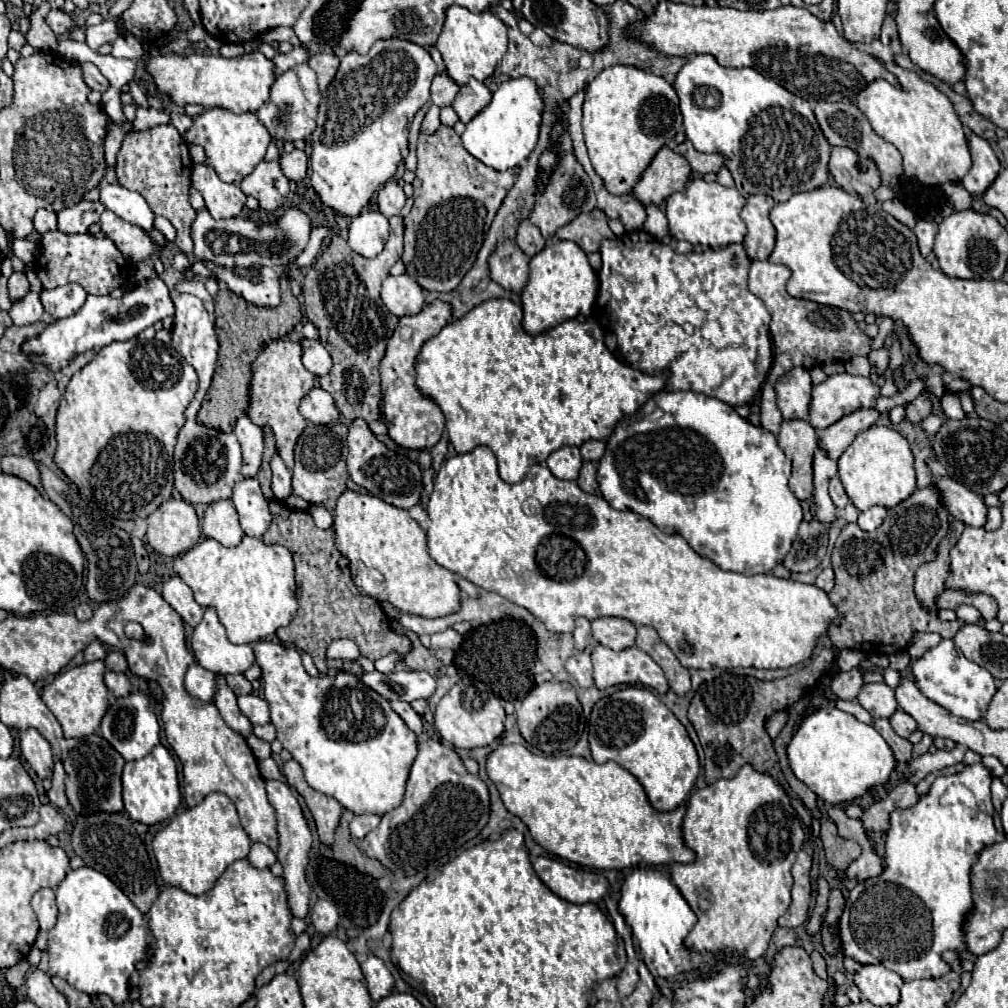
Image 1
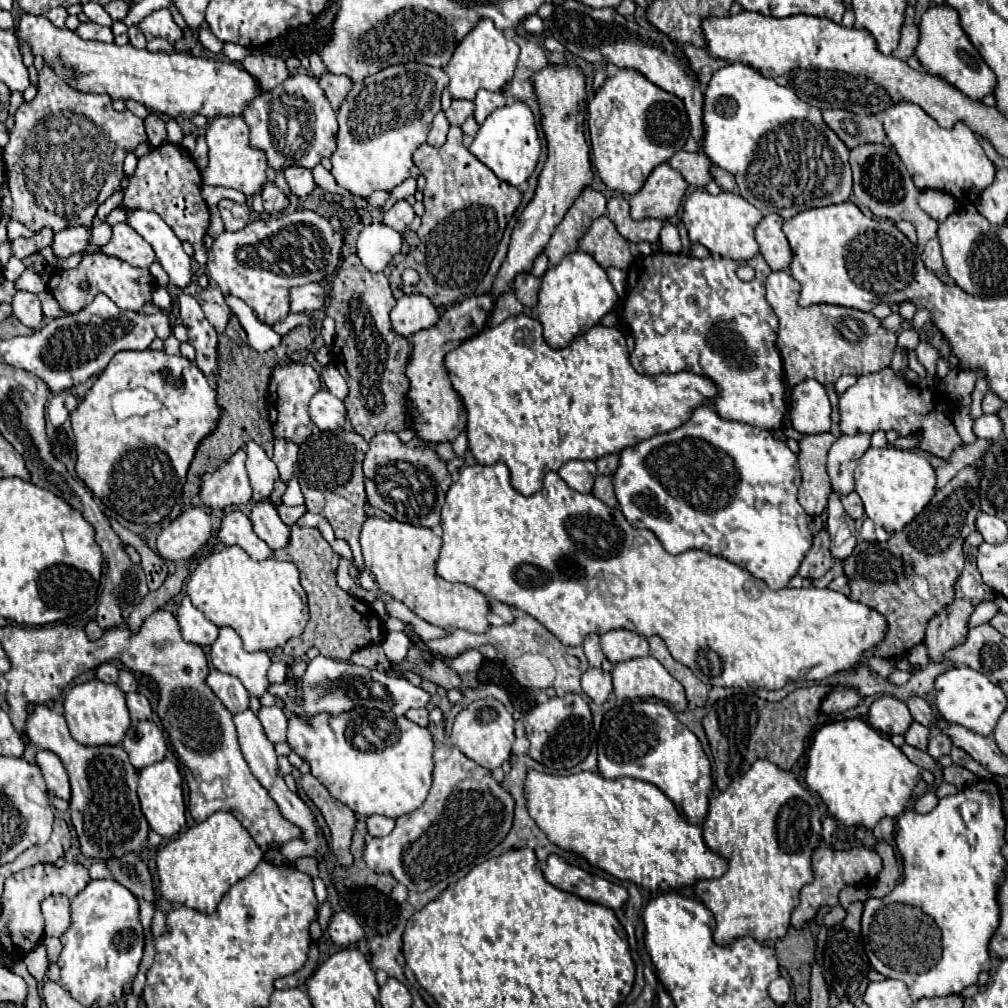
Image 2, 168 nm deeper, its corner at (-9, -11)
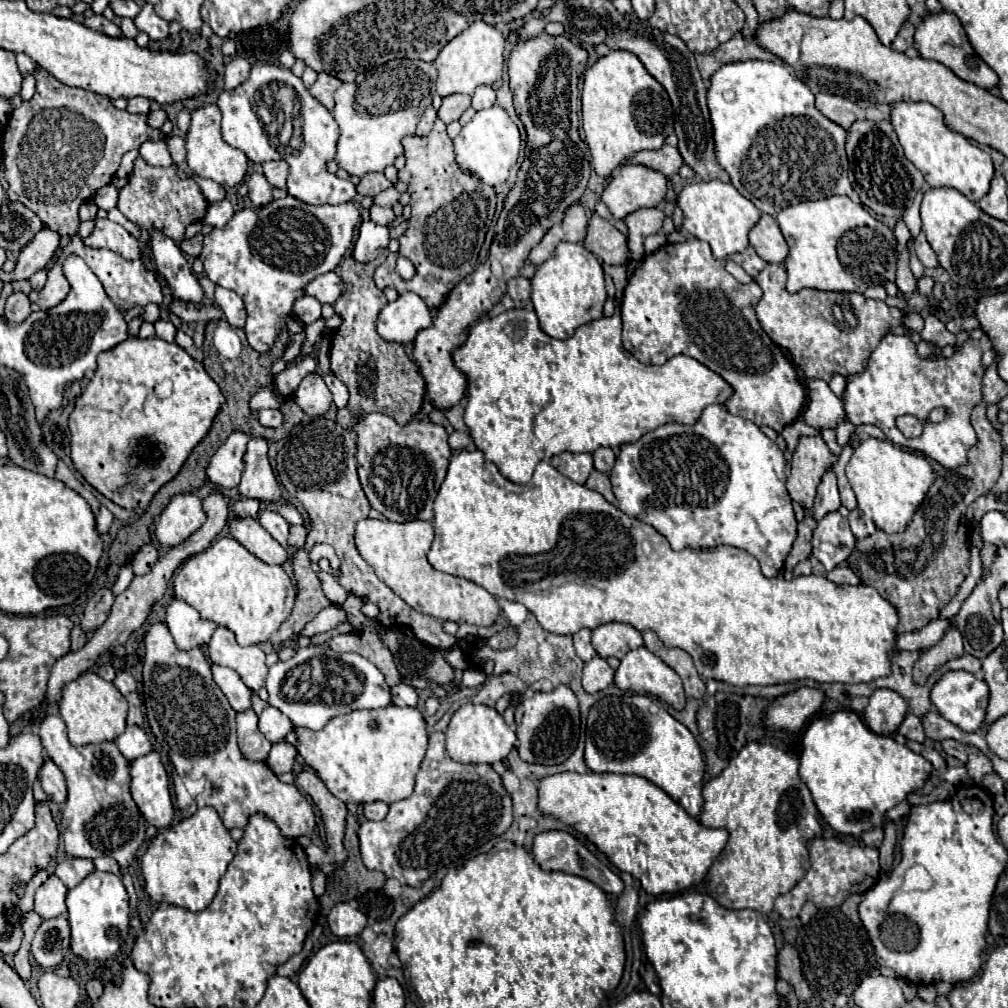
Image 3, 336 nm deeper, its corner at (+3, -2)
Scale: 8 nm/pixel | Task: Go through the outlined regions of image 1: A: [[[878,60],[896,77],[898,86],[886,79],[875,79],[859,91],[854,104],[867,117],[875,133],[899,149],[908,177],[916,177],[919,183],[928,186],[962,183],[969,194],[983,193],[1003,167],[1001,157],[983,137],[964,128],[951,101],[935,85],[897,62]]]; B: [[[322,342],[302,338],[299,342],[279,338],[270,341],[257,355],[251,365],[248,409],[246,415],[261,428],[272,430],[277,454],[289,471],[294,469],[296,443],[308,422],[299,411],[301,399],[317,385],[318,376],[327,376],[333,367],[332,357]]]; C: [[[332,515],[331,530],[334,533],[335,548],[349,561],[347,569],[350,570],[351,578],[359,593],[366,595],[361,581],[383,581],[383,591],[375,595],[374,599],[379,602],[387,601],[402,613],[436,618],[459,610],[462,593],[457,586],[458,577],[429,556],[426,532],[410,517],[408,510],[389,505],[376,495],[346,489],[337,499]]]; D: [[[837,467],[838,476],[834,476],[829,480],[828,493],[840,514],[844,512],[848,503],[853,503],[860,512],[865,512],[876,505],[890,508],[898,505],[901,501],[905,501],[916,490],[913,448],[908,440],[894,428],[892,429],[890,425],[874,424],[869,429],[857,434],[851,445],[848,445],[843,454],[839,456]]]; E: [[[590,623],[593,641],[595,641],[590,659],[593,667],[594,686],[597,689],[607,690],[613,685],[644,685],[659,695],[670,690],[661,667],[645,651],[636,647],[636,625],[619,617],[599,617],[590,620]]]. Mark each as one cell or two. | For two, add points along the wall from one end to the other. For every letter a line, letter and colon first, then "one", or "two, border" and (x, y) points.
A: two, border (967, 129), (965, 137), (971, 164), (960, 182)
B: two, border (298, 342), (301, 348), (300, 358), (302, 363), (317, 376)
C: one
D: two, border (838, 475), (844, 489), (850, 502)
E: two, border (595, 642), (600, 642), (614, 650), (635, 646)

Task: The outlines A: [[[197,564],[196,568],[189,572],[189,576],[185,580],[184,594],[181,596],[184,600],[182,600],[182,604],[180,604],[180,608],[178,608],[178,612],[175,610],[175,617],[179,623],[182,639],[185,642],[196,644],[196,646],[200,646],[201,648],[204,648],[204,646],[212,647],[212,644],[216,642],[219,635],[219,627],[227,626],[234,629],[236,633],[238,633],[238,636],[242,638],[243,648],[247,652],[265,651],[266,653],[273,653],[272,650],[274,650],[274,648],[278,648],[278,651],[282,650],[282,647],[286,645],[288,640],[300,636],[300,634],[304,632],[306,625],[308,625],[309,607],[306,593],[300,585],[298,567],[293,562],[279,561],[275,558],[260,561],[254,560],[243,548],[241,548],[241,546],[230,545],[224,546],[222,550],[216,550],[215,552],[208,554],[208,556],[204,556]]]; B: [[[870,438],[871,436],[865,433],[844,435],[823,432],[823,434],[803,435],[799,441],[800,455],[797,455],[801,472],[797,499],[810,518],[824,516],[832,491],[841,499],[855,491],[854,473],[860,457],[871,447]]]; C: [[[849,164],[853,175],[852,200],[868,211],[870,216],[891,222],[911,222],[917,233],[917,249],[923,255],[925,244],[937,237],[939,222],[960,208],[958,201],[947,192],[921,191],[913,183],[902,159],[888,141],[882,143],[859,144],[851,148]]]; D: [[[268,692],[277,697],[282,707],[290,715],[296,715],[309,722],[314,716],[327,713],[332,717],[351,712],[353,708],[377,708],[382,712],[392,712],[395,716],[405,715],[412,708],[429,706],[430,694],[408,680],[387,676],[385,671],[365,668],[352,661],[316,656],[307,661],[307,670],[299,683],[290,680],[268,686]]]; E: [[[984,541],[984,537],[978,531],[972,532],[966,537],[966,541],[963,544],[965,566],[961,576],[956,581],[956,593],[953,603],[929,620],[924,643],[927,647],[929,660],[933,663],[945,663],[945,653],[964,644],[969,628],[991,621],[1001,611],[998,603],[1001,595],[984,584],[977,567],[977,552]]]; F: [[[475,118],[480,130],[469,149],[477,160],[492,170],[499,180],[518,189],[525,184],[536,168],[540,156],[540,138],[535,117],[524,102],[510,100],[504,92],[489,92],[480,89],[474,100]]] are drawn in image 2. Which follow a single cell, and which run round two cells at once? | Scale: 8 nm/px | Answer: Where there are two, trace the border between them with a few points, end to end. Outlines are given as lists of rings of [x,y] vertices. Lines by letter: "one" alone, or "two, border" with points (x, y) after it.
A: two, border (184, 594), (208, 619), (219, 626)
B: two, border (838, 434), (826, 454), (826, 472), (833, 490)
C: two, border (921, 191), (918, 197), (919, 206), (938, 222)
D: one
E: two, border (997, 602), (992, 599), (982, 601), (969, 616), (969, 627)
F: two, border (508, 100), (503, 106), (494, 109), (480, 125)

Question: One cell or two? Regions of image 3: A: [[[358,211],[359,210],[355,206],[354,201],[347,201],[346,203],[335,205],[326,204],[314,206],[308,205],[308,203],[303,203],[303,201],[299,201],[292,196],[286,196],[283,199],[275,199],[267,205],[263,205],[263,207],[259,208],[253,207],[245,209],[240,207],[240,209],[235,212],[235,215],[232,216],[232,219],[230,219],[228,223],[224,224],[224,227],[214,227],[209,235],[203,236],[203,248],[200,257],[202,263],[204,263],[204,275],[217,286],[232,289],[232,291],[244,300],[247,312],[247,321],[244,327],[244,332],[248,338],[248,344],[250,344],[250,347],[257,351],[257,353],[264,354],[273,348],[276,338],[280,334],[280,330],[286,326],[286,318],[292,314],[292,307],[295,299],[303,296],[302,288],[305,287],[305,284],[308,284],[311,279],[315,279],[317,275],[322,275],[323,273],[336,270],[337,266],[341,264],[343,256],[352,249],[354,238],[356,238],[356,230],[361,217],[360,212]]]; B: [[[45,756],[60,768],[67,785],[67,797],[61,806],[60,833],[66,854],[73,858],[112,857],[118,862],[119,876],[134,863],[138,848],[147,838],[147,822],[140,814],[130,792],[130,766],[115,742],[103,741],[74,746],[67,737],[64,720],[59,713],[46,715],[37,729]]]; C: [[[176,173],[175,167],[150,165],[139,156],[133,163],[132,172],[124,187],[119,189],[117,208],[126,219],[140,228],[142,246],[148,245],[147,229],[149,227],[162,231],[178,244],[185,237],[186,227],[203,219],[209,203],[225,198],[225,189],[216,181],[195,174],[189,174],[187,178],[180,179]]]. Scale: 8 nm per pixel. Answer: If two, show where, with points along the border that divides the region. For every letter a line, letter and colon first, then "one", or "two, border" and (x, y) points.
A: one
B: one
C: two, border (190, 174), (199, 189), (208, 203)

